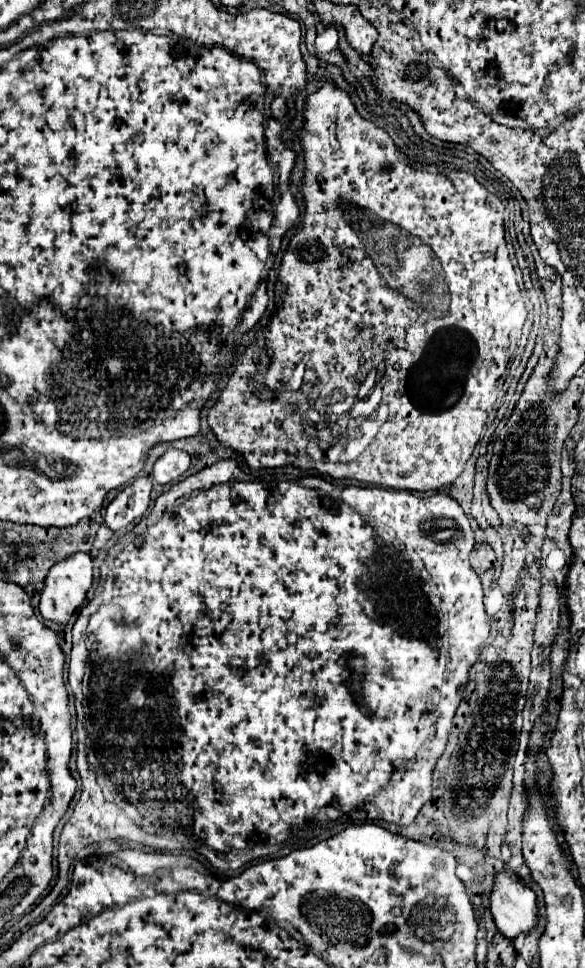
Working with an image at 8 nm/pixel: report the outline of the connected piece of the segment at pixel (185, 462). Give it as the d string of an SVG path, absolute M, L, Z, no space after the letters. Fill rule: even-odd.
M167 450L153 466L153 476L159 484L175 482L191 464L191 456L183 450Z

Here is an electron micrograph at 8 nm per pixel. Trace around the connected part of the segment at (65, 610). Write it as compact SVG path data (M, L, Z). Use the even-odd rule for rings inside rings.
M77 552L65 560L57 562L49 570L49 574L45 578L45 588L41 592L41 602L39 602L39 612L45 620L53 620L59 624L69 622L73 612L83 606L87 592L93 584L93 570L91 568L93 568L93 556L85 554L85 552Z

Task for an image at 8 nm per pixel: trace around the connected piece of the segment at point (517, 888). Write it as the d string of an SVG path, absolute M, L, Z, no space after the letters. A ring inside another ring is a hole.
M501 872L491 892L491 912L499 932L515 944L519 934L529 934L539 924L539 908L535 892L517 876Z

